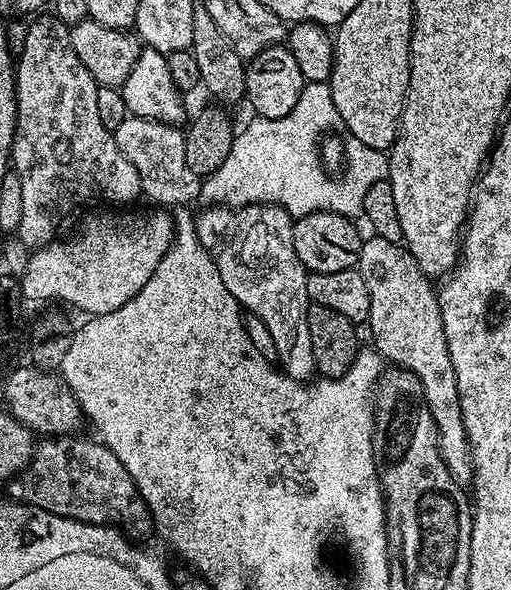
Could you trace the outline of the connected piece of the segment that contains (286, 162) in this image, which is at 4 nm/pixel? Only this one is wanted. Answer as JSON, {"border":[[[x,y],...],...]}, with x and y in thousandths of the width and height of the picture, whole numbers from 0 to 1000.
{"border":[[[599,139],[589,153],[585,169],[562,197],[544,200],[493,202],[468,225],[452,244],[452,258],[444,258],[444,271],[429,278],[421,293],[407,297],[393,310],[391,341],[401,346],[438,346],[442,349],[491,349],[524,346],[550,349],[575,373],[601,366],[609,359],[656,359],[675,369],[697,371],[712,353],[712,332],[736,307],[750,307],[761,298],[761,263],[755,256],[718,251],[703,237],[685,232],[675,241],[673,283],[663,298],[654,298],[630,281],[624,242],[632,231],[646,225],[644,214],[659,214],[663,202],[656,169],[648,169],[648,149],[638,139]]]}

